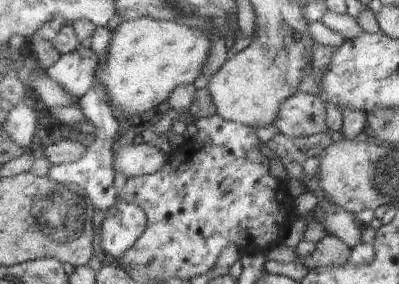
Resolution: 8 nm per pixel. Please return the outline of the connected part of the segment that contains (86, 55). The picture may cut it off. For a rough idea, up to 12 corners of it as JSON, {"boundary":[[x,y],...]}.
{"boundary":[[180,21],[112,31],[44,72],[78,100],[103,85],[114,118],[149,118],[193,85],[213,47]]}

